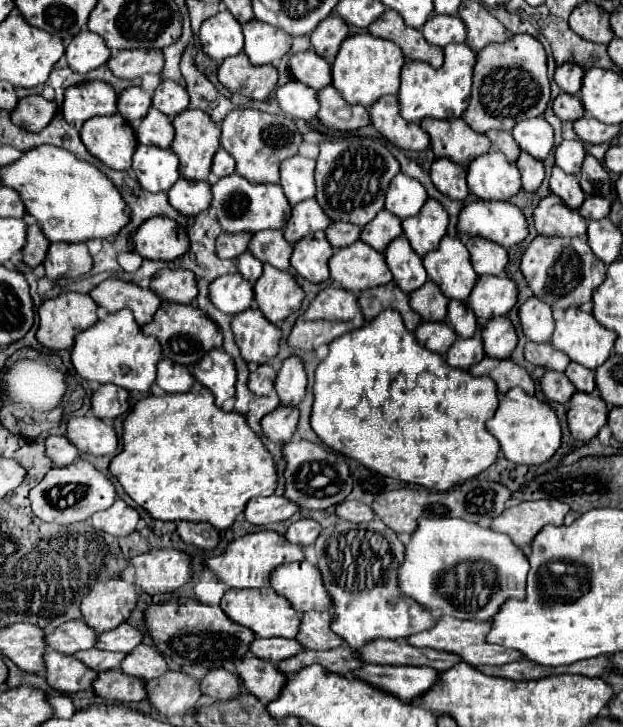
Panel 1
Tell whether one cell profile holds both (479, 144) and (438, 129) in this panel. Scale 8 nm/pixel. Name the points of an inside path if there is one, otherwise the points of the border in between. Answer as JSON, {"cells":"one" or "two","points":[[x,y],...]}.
{"cells":"one","points":[[460,141]]}

